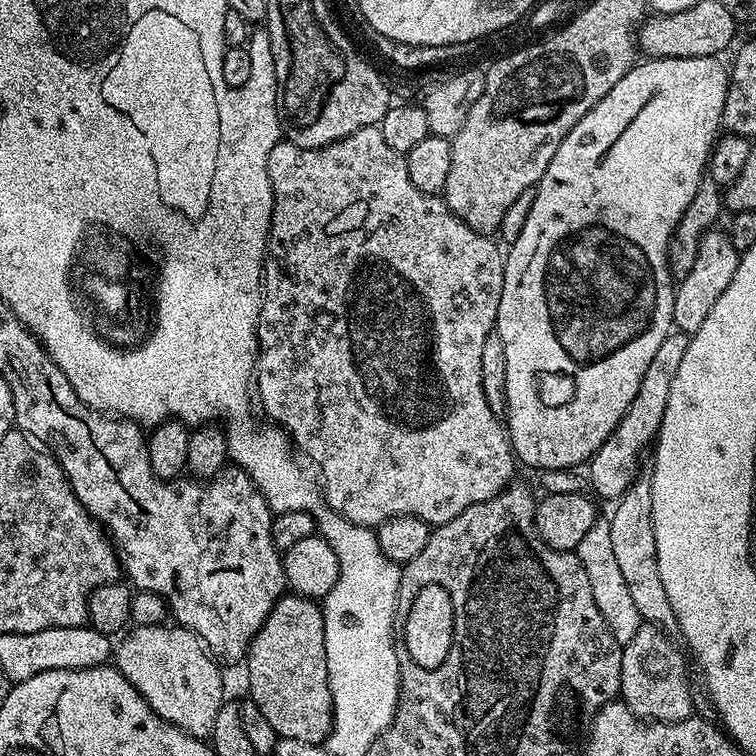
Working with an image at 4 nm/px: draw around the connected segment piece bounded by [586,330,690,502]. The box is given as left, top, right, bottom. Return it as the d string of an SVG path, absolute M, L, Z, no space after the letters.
M673 330L666 338L666 342L662 342L650 366L646 368L646 374L642 376L642 386L638 388L638 394L634 396L630 410L624 415L622 422L618 422L610 438L606 438L604 445L593 454L587 465L590 488L593 488L591 491L601 501L602 499L609 502L619 500L624 495L624 491L638 479L639 472L636 471L640 468L640 459L643 458L647 448L649 451L653 447L656 437L660 434L662 420L666 414L666 402L670 402L670 386L674 382L674 374L678 374L678 366L681 365L682 358L686 355L689 339L689 333Z

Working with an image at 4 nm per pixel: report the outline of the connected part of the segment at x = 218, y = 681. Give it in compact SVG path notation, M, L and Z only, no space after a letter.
M167 623L133 627L123 637L125 640L115 645L115 665L161 716L185 725L211 725L220 705L226 700L224 672L191 628L168 627Z

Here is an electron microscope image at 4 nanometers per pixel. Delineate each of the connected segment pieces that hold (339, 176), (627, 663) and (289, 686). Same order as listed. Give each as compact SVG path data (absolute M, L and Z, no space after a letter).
M376 126L359 128L346 138L320 147L299 142L291 144L288 138L281 139L270 150L268 173L272 187L272 217L264 251L254 388L259 403L260 400L264 403L272 419L269 421L283 428L293 445L320 467L325 484L322 495L328 506L357 522L379 522L390 516L407 514L435 526L450 522L450 518L462 514L462 510L497 496L513 483L515 476L512 475L518 469L507 427L490 402L486 402L482 390L482 346L486 346L486 338L493 335L498 302L502 298L506 256L501 245L491 235L475 232L449 212L440 196L418 190L418 186L410 182L407 159L387 145Z
M641 623L634 638L630 638L630 642L623 645L622 678L620 679L619 699L622 703L641 720L661 724L673 724L679 720L685 720L694 712L694 708L692 708L692 684L688 681L688 664L684 661L683 654L672 645L672 640L668 636L671 635L655 624Z
M285 594L246 653L248 696L281 741L323 745L332 732L332 687L326 670L324 614L315 599Z

